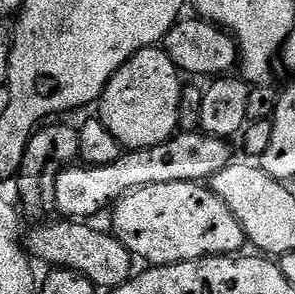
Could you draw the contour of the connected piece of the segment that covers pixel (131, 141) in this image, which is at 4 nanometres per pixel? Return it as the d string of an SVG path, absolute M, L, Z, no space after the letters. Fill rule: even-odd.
M161 47L140 49L107 83L99 102L99 119L119 139L122 150L150 149L178 132L182 74Z

